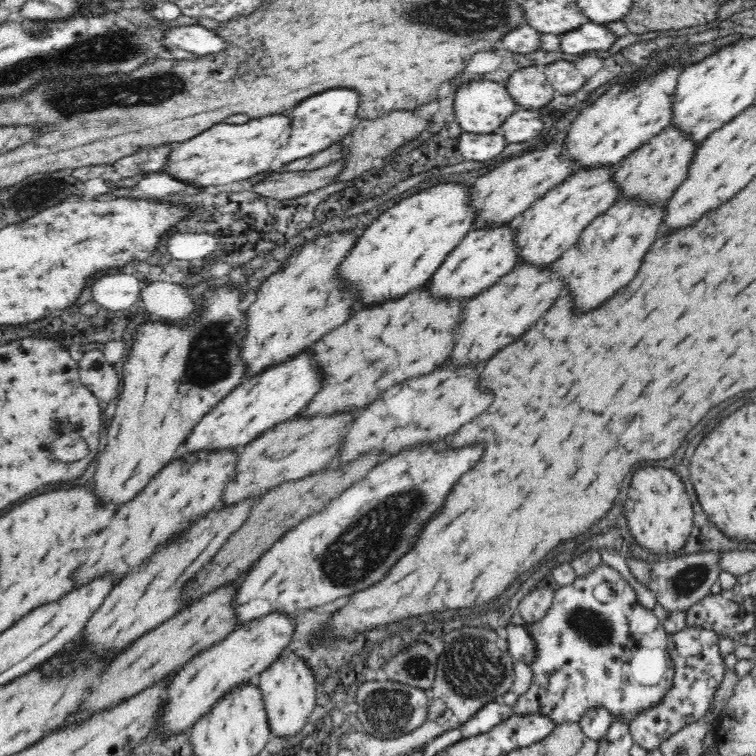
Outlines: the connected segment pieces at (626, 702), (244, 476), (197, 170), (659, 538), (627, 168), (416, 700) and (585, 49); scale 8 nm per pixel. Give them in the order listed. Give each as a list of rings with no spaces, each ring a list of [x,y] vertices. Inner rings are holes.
[[[600,564],[586,576],[577,576],[572,584],[555,586],[548,612],[535,623],[525,622],[524,627],[536,644],[536,658],[528,664],[533,672],[532,684],[513,706],[516,716],[543,714],[559,725],[578,722],[589,708],[604,707],[613,717],[630,724],[637,712],[658,704],[672,686],[675,668],[667,651],[668,632],[650,609],[638,603],[632,585],[606,564]],[[603,582],[614,591],[611,602],[600,602],[592,593]]]
[[[338,412],[330,416],[296,415],[294,420],[280,421],[238,451],[238,464],[231,482],[226,484],[220,505],[232,505],[254,497],[259,500],[266,492],[284,481],[303,479],[322,470],[338,454],[342,434],[354,420],[352,412]]]
[[[264,116],[260,120],[248,120],[246,124],[216,124],[210,130],[194,136],[188,142],[174,144],[168,164],[164,166],[166,173],[180,182],[194,182],[200,186],[220,186],[234,180],[250,179],[254,175],[267,172],[276,165],[275,157],[282,152],[282,144],[288,140],[288,116]]]
[[[640,468],[634,472],[628,488],[628,504],[624,506],[631,536],[650,553],[674,556],[682,550],[692,530],[692,502],[676,472],[666,468]],[[666,494],[666,496],[664,496]]]
[[[672,124],[664,128],[646,144],[623,158],[613,170],[612,179],[616,183],[616,189],[620,189],[620,197],[632,197],[648,205],[669,200],[688,176],[688,168],[699,144]]]
[[[368,681],[358,687],[355,702],[364,712],[373,733],[384,739],[395,739],[416,730],[427,719],[428,698],[424,689],[396,681]]]
[[[587,23],[576,30],[558,35],[561,52],[584,57],[598,51],[608,51],[617,39],[605,26]]]

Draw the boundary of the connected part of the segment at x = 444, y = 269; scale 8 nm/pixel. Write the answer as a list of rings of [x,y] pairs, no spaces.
[[[495,224],[473,228],[448,254],[448,260],[444,260],[444,264],[436,270],[430,280],[430,286],[432,286],[430,292],[436,298],[472,298],[472,296],[476,296],[496,284],[501,276],[507,275],[519,263],[518,256],[520,256],[520,249],[514,241],[514,225]]]

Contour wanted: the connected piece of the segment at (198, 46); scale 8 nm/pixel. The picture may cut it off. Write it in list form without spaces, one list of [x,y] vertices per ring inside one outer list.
[[[192,24],[170,28],[166,32],[165,40],[174,48],[204,56],[222,52],[228,46],[224,44],[225,40],[220,38],[213,30],[207,30],[199,24]]]

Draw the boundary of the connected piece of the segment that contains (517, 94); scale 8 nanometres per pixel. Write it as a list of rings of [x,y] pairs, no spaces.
[[[534,64],[511,72],[504,86],[516,104],[524,109],[540,109],[556,93],[543,69]]]

